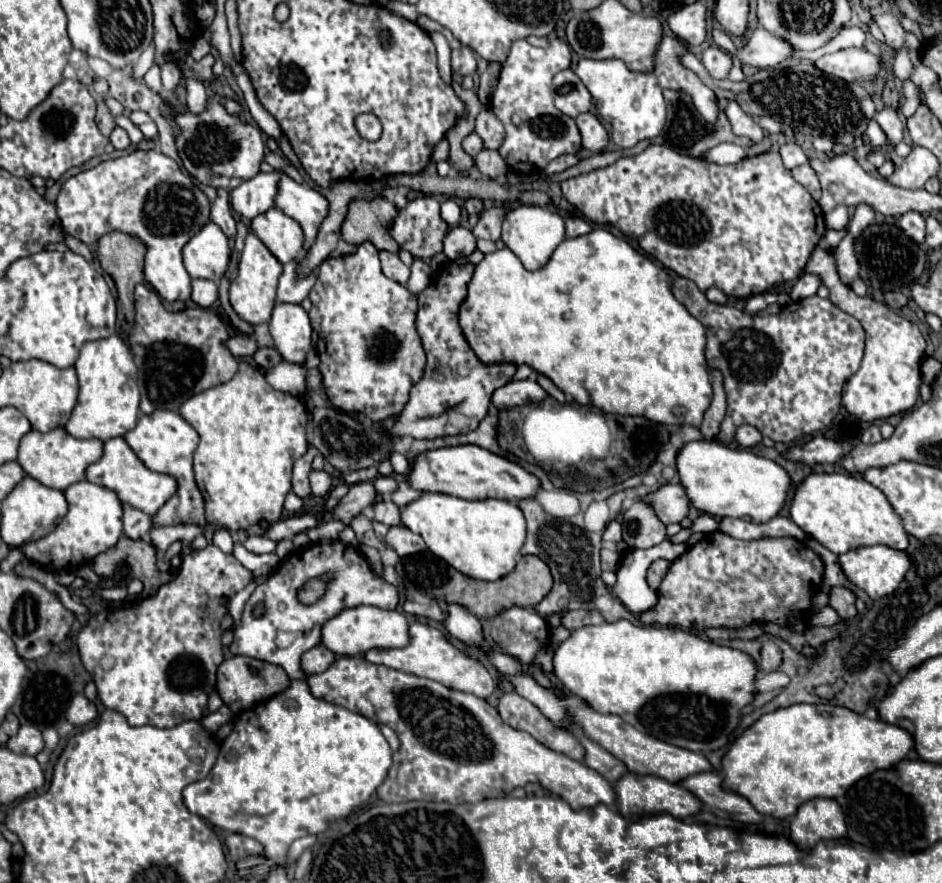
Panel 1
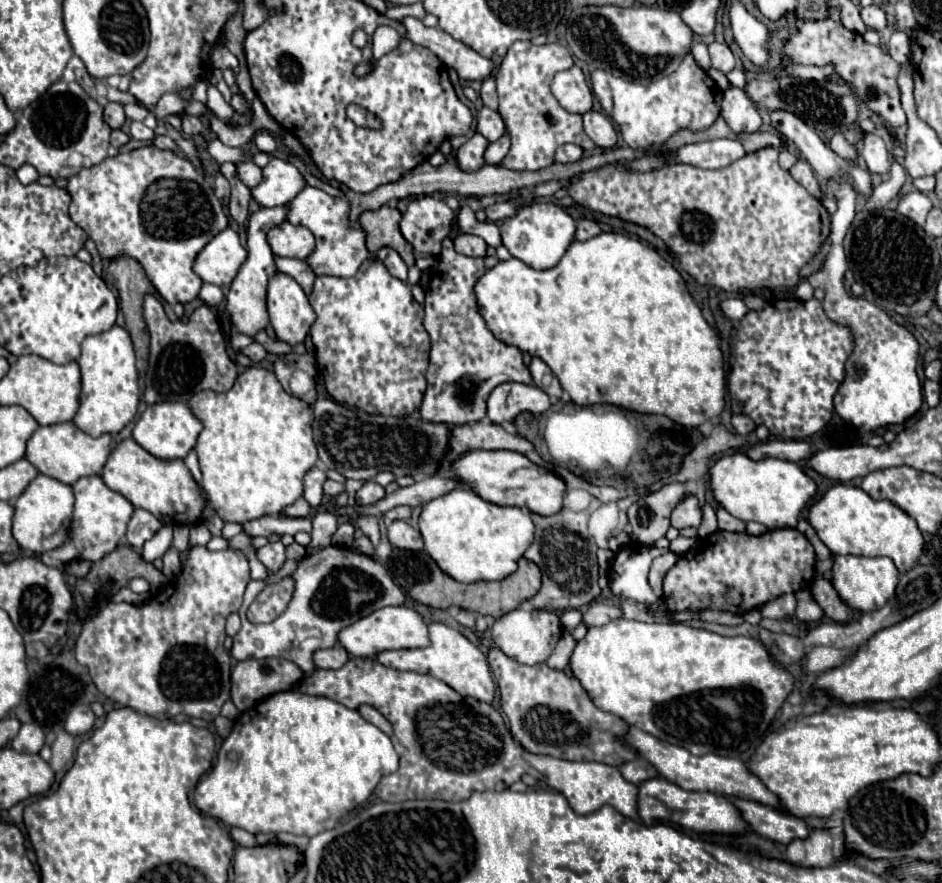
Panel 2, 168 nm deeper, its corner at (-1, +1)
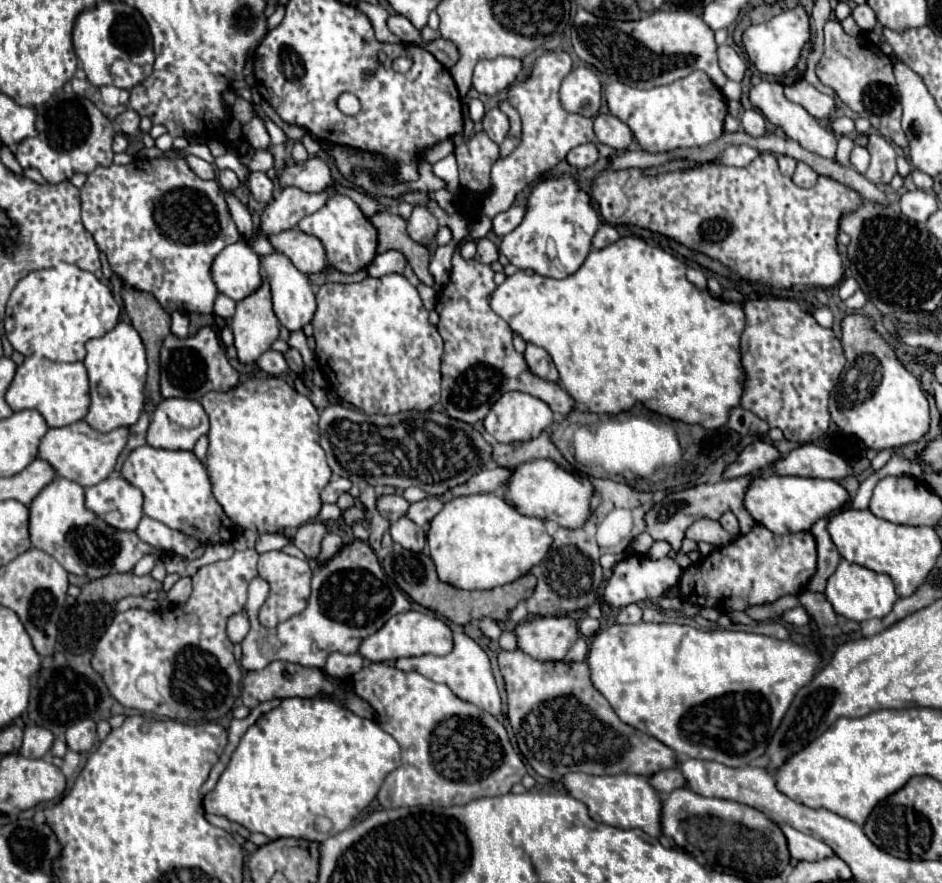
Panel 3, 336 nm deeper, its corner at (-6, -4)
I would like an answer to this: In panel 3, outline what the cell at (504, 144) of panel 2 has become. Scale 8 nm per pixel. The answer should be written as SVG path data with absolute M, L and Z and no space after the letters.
M507 101L501 103L501 111L511 121L511 129L509 129L507 137L505 137L505 141L501 143L501 157L507 157L519 145L519 141L521 141L521 117L519 117L519 113Z

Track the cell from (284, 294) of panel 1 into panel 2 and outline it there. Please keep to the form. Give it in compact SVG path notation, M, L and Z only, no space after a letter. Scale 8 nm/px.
M306 186L292 202L288 202L288 222L306 226L314 238L316 238L316 248L314 252L306 258L306 264L312 268L316 276L342 276L342 278L352 278L360 264L368 258L368 250L364 246L364 232L350 230L348 228L348 202L344 198L328 196L326 192Z

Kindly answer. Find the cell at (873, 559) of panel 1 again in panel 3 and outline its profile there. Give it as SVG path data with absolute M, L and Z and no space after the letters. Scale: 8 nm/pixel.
M841 559L835 573L827 579L825 597L831 603L831 607L853 621L867 621L867 619L883 619L897 601L897 593L893 587L893 581L887 575L873 573L865 567L859 567L855 563L849 563L847 559Z

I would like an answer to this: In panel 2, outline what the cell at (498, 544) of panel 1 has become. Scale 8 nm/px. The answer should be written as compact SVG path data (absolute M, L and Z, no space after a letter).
M464 486L426 502L420 512L418 528L424 551L458 582L504 580L518 568L518 560L534 538L534 524L528 510L486 502Z

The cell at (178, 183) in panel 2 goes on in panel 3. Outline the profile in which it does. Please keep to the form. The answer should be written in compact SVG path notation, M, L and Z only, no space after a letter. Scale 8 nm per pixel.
M159 157L159 159L141 159L141 161L131 161L127 165L109 165L109 167L97 167L93 173L87 175L85 185L81 187L81 219L85 229L93 235L97 247L107 255L107 261L111 265L111 269L133 289L137 291L145 291L151 293L161 307L165 307L167 313L173 311L181 311L181 313L213 313L213 303L217 297L217 287L213 283L211 277L211 263L217 257L217 253L221 253L229 243L237 243L239 239L243 239L235 227L235 221L229 215L227 203L225 203L225 193L221 191L217 181L203 181L199 179L189 167L185 159L167 159L167 157Z

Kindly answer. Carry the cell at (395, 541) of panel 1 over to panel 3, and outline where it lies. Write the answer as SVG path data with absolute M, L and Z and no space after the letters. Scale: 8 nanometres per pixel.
M401 517L397 523L391 525L391 537L395 543L399 543L409 551L415 551L415 553L423 551L425 531L419 525L415 525L409 517Z

